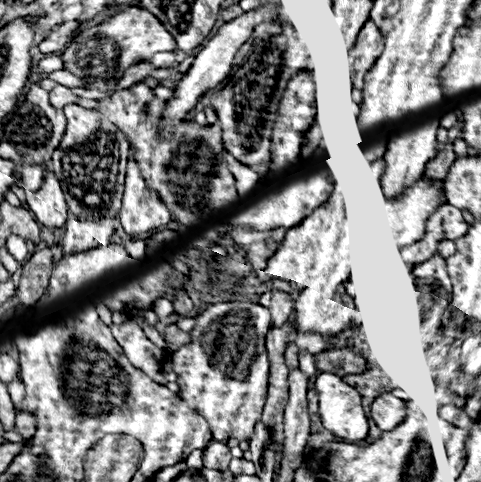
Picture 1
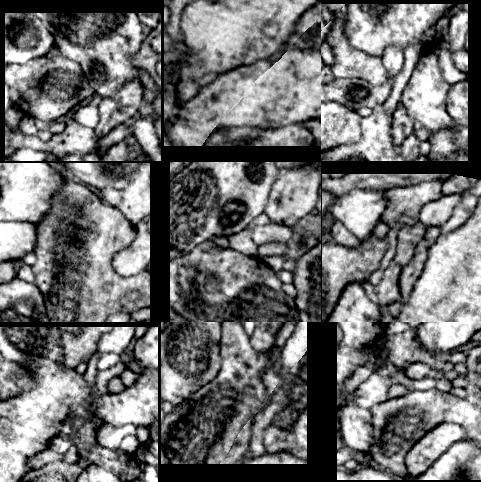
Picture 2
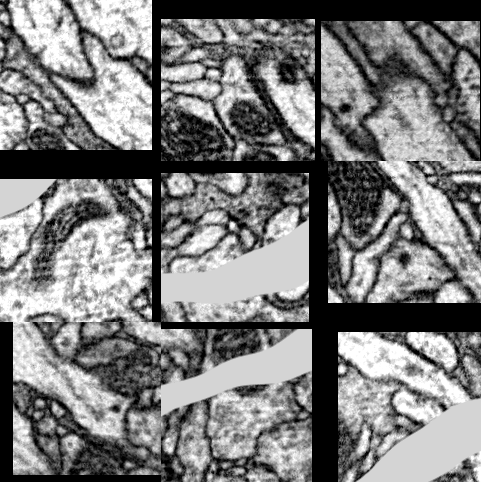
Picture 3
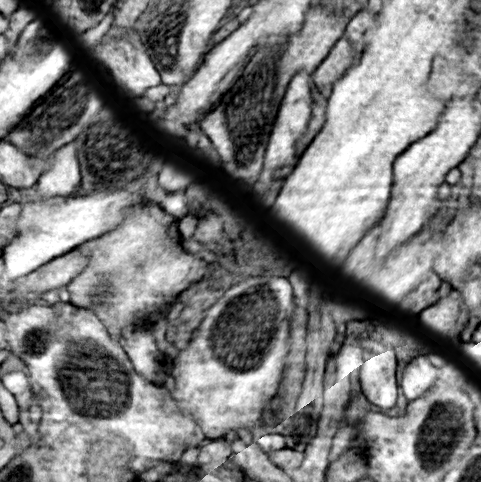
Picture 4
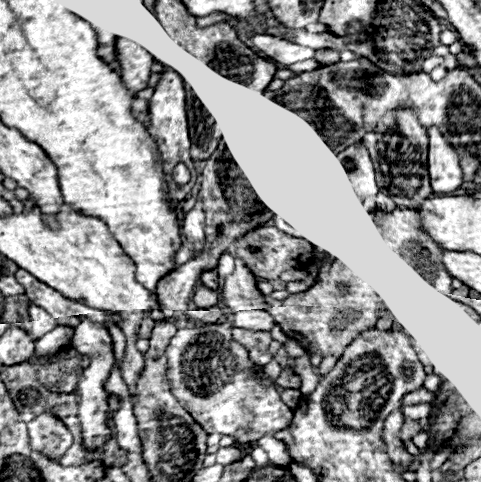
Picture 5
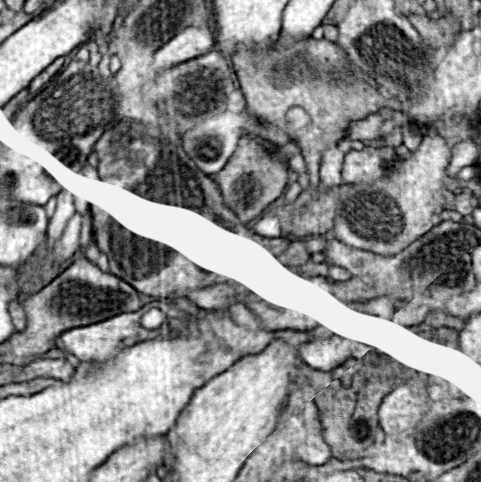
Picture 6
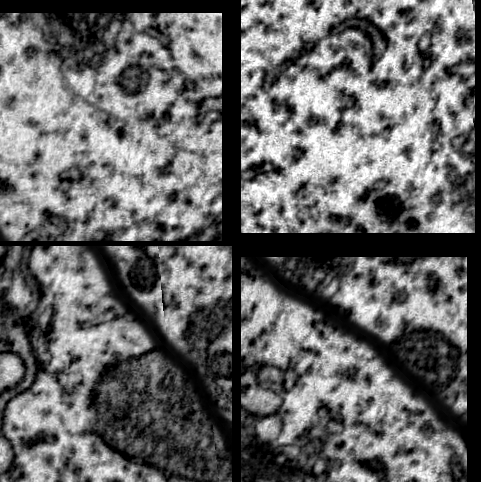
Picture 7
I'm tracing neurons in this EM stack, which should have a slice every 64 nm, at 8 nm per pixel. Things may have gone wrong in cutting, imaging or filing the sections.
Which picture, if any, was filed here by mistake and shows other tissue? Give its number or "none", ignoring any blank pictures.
7

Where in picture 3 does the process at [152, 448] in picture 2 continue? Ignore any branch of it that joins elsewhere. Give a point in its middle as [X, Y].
[263, 481]

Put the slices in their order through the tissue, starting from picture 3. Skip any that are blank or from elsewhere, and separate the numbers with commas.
3, 1, 4, 5, 6, 2

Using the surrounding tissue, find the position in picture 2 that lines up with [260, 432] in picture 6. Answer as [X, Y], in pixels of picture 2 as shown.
[263, 124]

